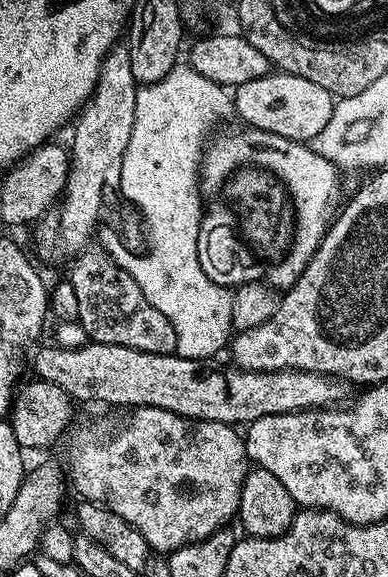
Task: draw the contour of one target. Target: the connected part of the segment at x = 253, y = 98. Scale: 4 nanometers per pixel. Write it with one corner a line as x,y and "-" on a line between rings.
270,71
259,79
251,79
251,83
236,86
231,100
236,116
241,116
248,128
271,131
283,135
288,141
302,143
312,143
315,135
327,127
335,104
333,94
311,83
311,79
280,71

